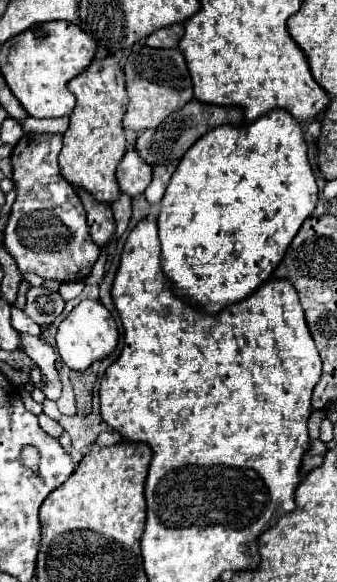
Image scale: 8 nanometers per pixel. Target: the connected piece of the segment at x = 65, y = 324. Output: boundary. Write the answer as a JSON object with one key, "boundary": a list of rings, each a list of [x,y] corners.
{"boundary":[[[83,300],[71,314],[57,326],[57,352],[65,366],[77,372],[85,372],[93,362],[107,358],[119,342],[117,322],[111,312],[95,300]]]}

